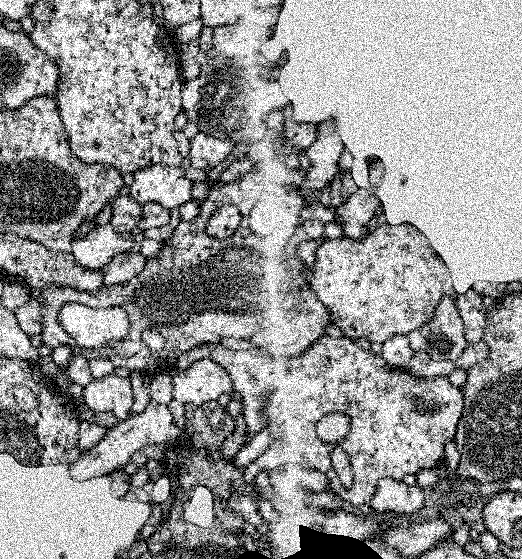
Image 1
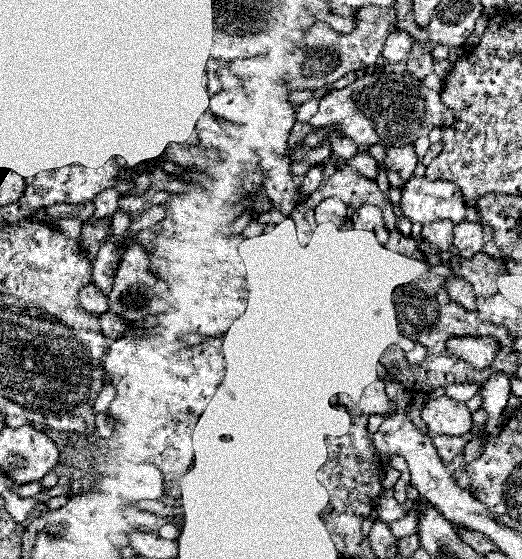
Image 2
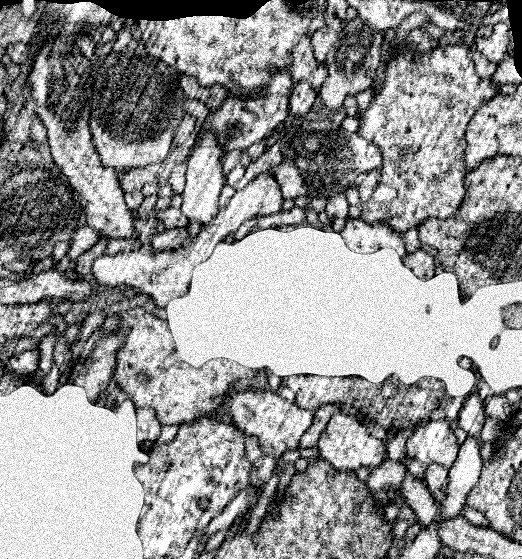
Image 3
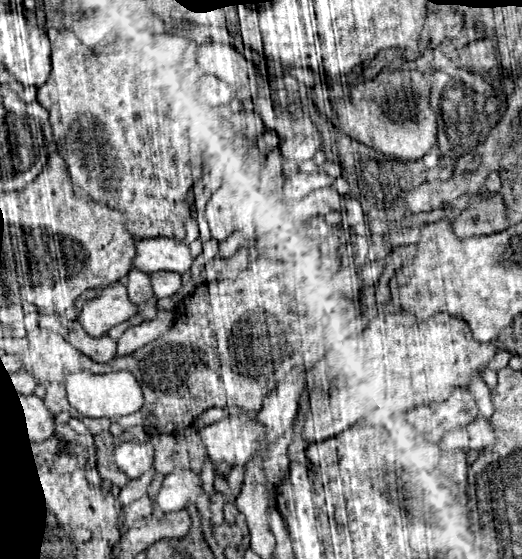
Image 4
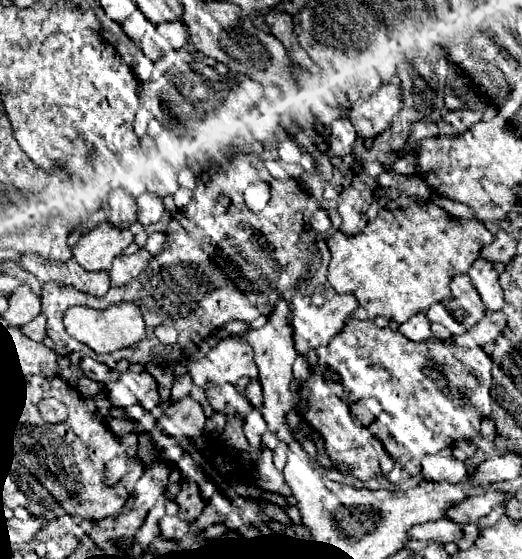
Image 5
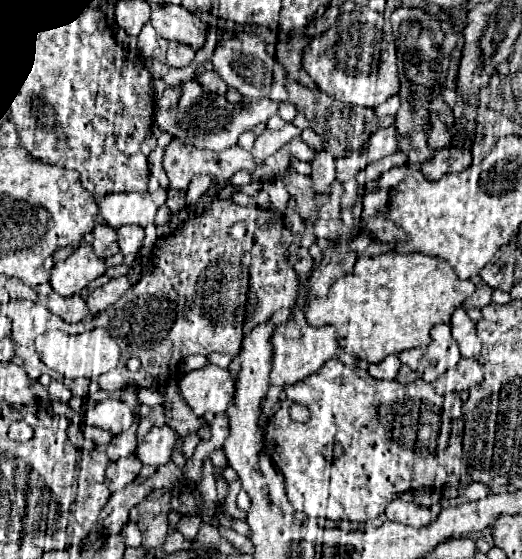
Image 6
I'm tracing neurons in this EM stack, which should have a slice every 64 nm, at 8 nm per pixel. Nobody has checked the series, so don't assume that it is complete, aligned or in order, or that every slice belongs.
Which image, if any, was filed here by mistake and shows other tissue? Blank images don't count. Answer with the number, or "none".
none

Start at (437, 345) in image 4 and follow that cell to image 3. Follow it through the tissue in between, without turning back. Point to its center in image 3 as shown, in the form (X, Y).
(181, 371)

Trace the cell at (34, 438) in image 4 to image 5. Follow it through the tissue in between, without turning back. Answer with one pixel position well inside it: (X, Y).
(30, 357)

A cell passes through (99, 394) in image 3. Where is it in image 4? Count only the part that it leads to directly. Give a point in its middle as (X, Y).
(434, 420)

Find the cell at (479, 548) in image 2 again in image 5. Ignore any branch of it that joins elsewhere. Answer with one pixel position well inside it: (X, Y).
(64, 525)

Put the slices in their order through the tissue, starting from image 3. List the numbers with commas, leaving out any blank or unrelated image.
3, 2, 1, 5, 6, 4

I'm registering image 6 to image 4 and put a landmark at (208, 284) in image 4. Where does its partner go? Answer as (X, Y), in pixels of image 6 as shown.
(173, 234)

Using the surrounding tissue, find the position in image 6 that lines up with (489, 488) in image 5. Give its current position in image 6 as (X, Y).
(452, 536)

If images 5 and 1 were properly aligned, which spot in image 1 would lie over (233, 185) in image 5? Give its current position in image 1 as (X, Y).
(240, 204)

